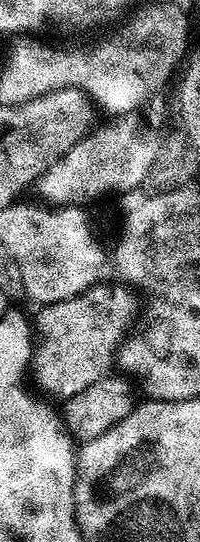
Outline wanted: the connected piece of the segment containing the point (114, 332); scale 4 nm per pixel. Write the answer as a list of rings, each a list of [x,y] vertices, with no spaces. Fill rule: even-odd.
[[[97,281],[80,295],[70,297],[66,301],[43,304],[37,310],[40,312],[37,313],[36,319],[34,315],[34,379],[36,375],[36,383],[45,396],[57,399],[56,401],[69,399],[74,397],[74,393],[82,393],[82,389],[94,385],[94,381],[98,381],[113,370],[114,360],[134,327],[132,318],[136,315],[137,293],[123,282],[113,282],[107,287],[104,281]]]

